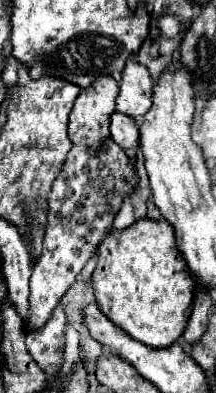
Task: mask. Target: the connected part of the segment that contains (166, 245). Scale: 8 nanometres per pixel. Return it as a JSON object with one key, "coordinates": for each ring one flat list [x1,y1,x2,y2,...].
{"coordinates":[[137,220,125,230,111,230,99,244,99,264,93,272,93,290,97,304,115,326,151,348,167,348,181,338,189,320,189,312,193,308,195,286,197,282,193,276,189,276,189,270,181,260,181,252,177,252,173,226,167,220]]}

